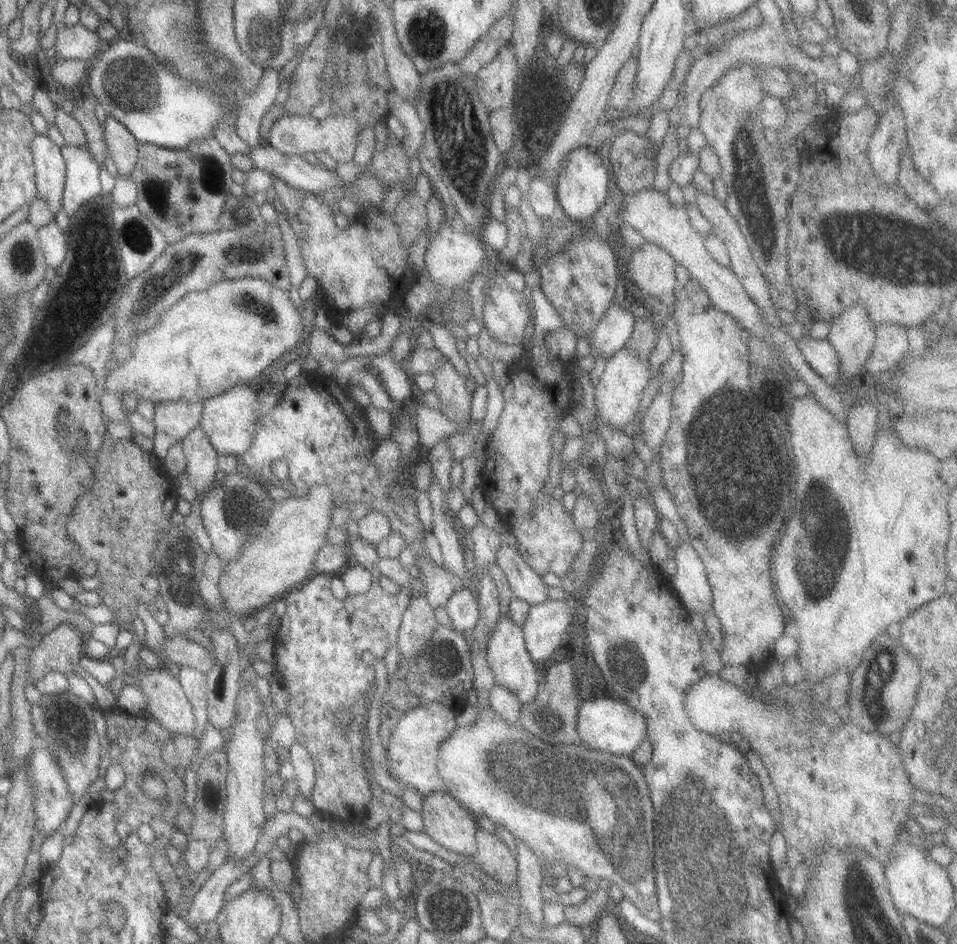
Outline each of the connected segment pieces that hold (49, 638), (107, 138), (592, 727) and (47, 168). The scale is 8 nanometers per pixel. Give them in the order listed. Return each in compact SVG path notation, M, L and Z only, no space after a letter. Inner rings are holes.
M67 621L47 632L27 659L27 683L33 683L51 671L64 675L77 671L82 656L81 639L81 634Z
M107 116L101 124L106 152L117 169L116 177L130 177L137 160L138 142L131 133L113 117Z
M597 698L578 704L575 730L580 746L611 755L628 756L646 738L643 717L627 703L616 698Z
M34 133L30 142L33 159L35 198L46 202L53 220L62 201L64 188L64 162L60 148L45 135Z

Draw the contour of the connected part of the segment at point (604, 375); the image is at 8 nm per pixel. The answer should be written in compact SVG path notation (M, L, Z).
M622 348L606 359L605 367L594 386L593 406L595 417L611 430L623 430L633 420L639 407L641 392L650 378L648 358L638 358L630 350Z

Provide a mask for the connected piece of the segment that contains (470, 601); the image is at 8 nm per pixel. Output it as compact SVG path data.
M460 589L451 594L444 604L452 630L459 633L470 632L478 619L476 598L467 590Z

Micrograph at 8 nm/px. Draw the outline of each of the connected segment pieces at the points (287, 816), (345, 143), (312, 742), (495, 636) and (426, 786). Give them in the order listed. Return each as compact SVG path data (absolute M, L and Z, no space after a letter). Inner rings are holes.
M276 810L270 817L266 817L260 837L254 846L254 854L259 858L268 854L277 837L287 834L291 828L300 832L305 842L315 842L326 835L321 830L315 831L308 818L303 818L291 810L287 812Z
M331 112L329 116L326 116L323 120L317 121L310 117L310 115L283 115L278 117L275 121L272 122L271 127L269 128L269 132L267 132L267 144L285 155L297 155L300 157L304 157L307 153L315 153L315 152L324 152L328 154L331 158L332 164L345 164L352 161L353 151L355 148L355 144L357 142L357 135L359 134L358 124L356 124L356 120L351 115L335 115L335 113Z
M331 575L313 576L300 586L289 590L284 599L285 611L280 616L280 627L274 634L275 666L273 682L283 693L283 706L280 711L291 721L295 740L305 746L310 754L315 778L311 803L318 814L343 814L351 819L362 817L365 806L371 801L371 788L363 779L362 739L365 718L368 717L364 703L366 690L373 683L373 661L381 660L388 648L395 645L402 612L411 598L411 586L399 586L397 595L385 593L377 581L371 582L367 592L359 595L346 595L337 600L331 595ZM340 708L348 710L350 719L346 729L335 728L334 713Z
M500 617L492 630L491 636L485 648L485 660L487 661L487 666L491 669L494 676L494 684L502 686L503 688L508 688L510 692L518 698L521 707L524 704L530 703L531 700L534 699L535 693L538 689L541 666L533 663L531 658L527 655L520 626L513 624L509 617Z
M428 702L404 712L392 726L386 742L385 758L388 774L398 780L400 787L407 786L421 797L435 792L445 792L438 775L435 759L440 742L455 730L456 712L438 702Z

